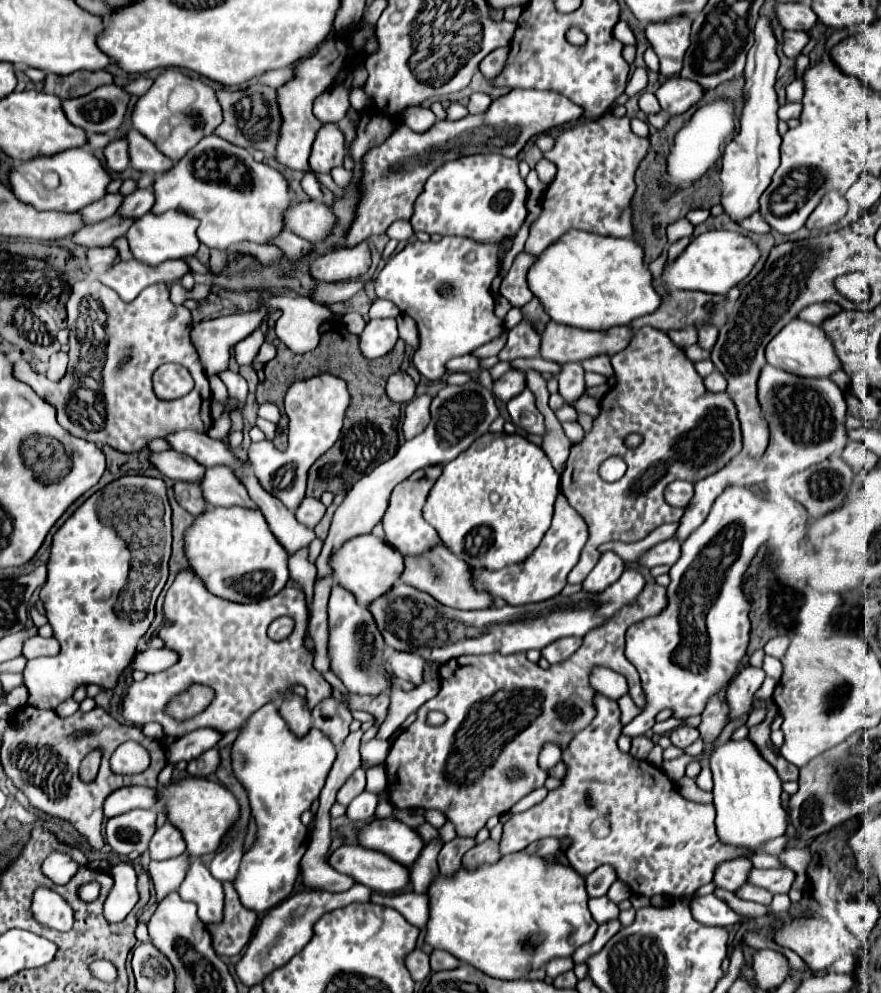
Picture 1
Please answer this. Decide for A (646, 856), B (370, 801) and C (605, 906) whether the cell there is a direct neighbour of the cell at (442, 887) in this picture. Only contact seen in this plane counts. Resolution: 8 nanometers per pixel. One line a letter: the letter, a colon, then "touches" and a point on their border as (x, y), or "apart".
A: touches (576, 871)
B: apart
C: touches (590, 912)

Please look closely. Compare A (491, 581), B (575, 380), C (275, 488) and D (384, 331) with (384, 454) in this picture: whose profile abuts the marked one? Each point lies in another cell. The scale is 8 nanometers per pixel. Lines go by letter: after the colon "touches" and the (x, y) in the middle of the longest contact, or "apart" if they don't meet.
A: apart
B: apart
C: touches (343, 417)
D: touches (377, 357)

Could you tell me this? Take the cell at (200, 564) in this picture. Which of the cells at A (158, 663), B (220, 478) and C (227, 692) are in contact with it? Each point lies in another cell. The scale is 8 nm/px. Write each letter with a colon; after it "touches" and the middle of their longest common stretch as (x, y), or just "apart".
A: apart
B: touches (232, 505)
C: touches (223, 597)

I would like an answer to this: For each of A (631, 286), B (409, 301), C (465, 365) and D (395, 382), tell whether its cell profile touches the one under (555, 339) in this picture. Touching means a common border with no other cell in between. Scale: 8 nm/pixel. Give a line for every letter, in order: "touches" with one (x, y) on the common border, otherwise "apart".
A: touches (587, 329)
B: apart
C: apart
D: apart

